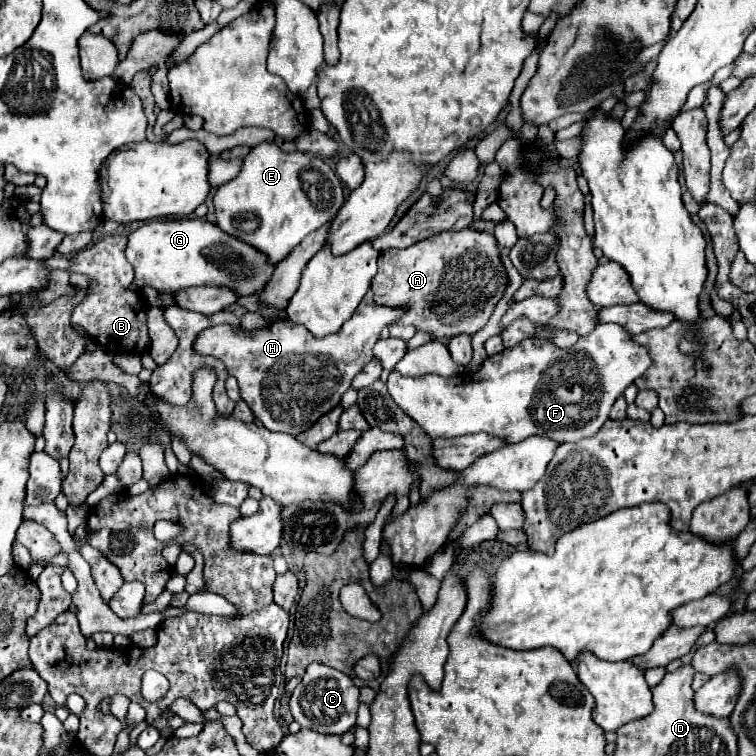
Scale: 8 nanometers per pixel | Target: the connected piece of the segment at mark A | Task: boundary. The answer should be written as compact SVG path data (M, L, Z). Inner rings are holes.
M473 228L435 234L433 238L403 250L383 250L377 266L379 270L371 280L373 300L385 306L403 304L405 314L396 323L404 326L415 324L417 328L431 332L437 340L453 338L457 334L475 334L481 330L509 284L495 236Z

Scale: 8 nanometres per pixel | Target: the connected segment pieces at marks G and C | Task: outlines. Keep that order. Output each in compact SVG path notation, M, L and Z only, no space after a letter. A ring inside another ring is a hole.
M181 218L181 220L153 220L129 234L125 258L135 270L135 288L153 286L161 292L185 290L191 286L229 286L239 290L241 296L261 292L271 278L273 266L265 266L265 256L257 254L251 246L237 242L237 238L219 230L207 220ZM221 252L239 256L239 268L231 268L221 260Z
M309 664L305 676L293 690L291 714L301 724L301 728L309 728L321 734L345 734L355 726L359 706L359 688L339 670L333 670L325 664Z

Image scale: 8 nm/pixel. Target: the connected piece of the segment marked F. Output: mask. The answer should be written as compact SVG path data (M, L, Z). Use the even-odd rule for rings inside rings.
M599 324L591 334L581 336L569 350L553 346L549 340L527 338L517 346L503 350L501 354L489 356L473 374L461 374L453 378L441 378L427 374L421 378L401 378L391 372L387 380L389 394L393 400L431 436L431 438L455 438L463 434L497 434L509 444L521 442L529 436L549 436L557 442L579 442L581 438L593 436L603 422L609 418L613 402L623 390L633 384L651 366L649 348L635 342L633 336L619 324Z

